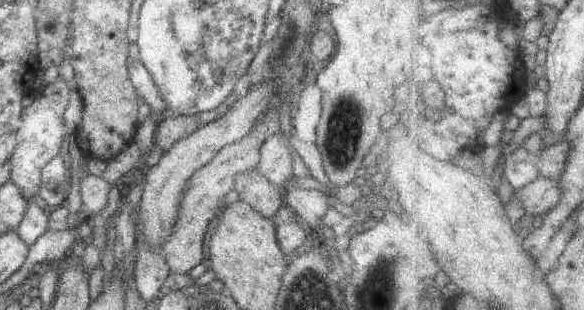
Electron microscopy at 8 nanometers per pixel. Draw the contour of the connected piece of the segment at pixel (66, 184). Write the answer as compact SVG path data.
M61 155L51 159L43 167L39 195L46 203L48 211L60 207L64 200L67 200L71 184L70 170L66 170Z

